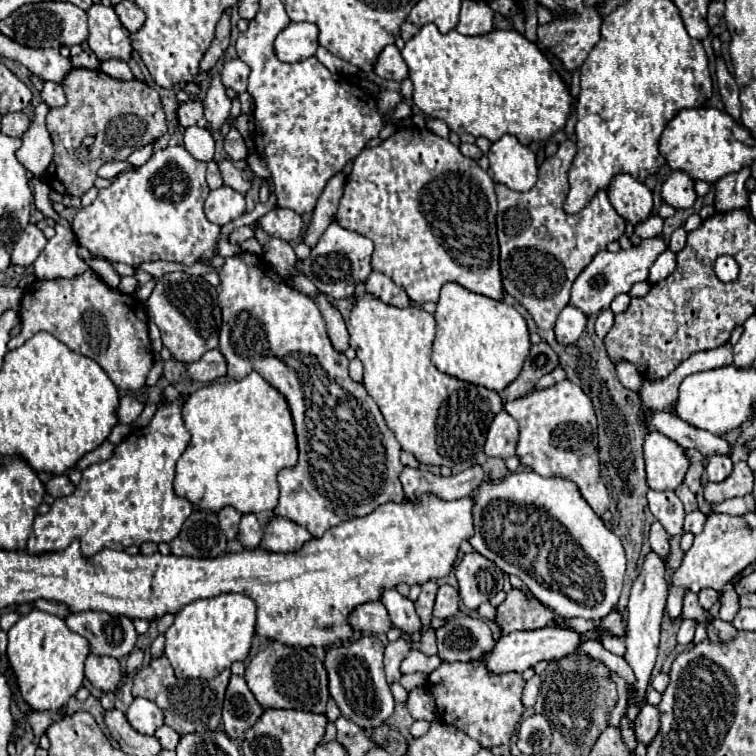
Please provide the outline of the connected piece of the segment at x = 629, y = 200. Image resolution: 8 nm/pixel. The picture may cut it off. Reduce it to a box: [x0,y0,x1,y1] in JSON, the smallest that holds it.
[608,174,652,226]

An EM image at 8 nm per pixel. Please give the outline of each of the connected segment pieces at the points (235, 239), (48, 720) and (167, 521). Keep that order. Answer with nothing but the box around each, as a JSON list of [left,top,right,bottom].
[[230,226,254,245],[24,712,60,742],[28,396,192,556]]

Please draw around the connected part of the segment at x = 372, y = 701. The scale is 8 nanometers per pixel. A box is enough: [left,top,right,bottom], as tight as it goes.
[324,636,394,730]

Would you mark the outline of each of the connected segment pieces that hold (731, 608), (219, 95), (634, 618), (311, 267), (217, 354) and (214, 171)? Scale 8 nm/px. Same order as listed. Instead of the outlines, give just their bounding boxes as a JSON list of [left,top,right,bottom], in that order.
[[720,576,740,622],[204,76,230,132],[626,552,668,702],[300,220,374,300],[188,348,226,382],[206,162,224,190]]

